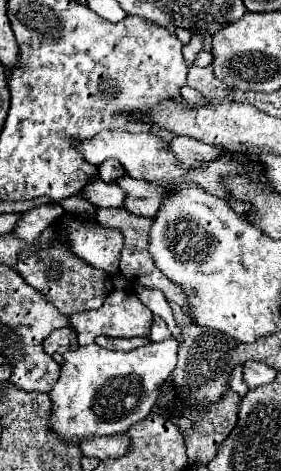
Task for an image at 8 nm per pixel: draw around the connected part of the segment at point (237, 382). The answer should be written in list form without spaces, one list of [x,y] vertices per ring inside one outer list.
[[[234,367],[232,371],[232,377],[230,377],[230,389],[236,391],[238,395],[246,395],[248,393],[248,385],[242,377],[242,367]]]

